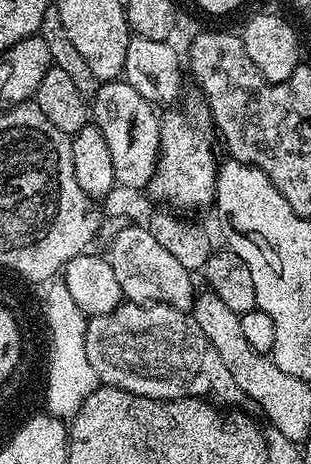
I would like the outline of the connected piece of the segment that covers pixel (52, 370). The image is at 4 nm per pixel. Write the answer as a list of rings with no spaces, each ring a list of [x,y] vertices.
[[[52,282],[47,285],[48,293],[44,296],[44,320],[48,323],[48,332],[52,335],[52,349],[48,352],[48,408],[47,411],[57,418],[71,418],[82,406],[82,402],[98,386],[94,366],[86,358],[86,326],[88,320],[82,310],[70,298],[63,282]]]

